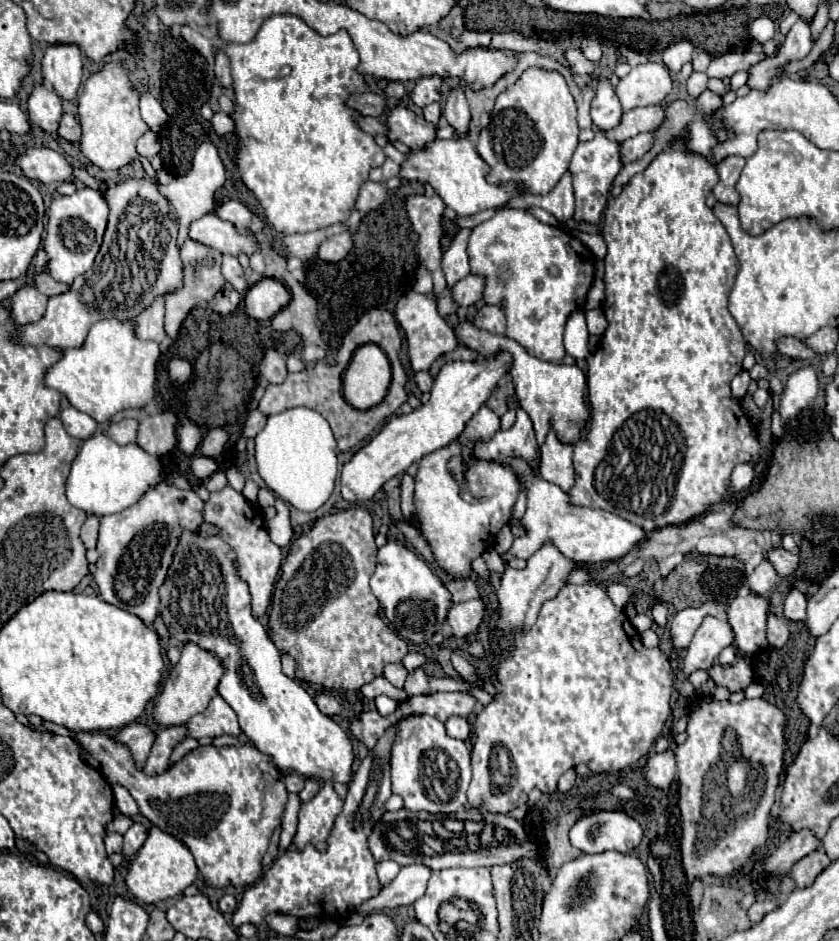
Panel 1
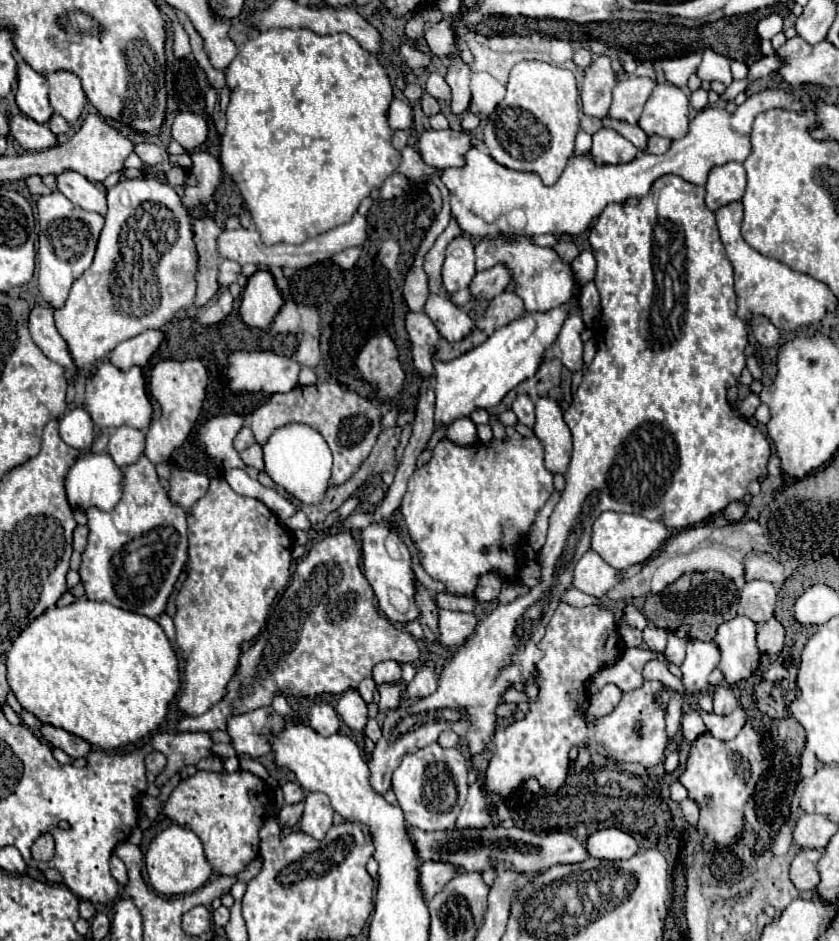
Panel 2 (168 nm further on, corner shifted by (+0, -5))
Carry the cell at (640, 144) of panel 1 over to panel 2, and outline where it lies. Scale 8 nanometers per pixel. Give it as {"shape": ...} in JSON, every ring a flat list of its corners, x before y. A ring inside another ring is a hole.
{"shape":[[650,137,648,141,648,147,646,147,646,153,654,153,654,155,660,155,660,153,666,153,666,149,670,149,670,139,666,137]]}

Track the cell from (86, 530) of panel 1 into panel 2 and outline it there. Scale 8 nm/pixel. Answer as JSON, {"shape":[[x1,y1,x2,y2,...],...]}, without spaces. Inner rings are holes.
{"shape":[[78,525,74,529,74,551,82,553,86,549,86,541,88,541,88,527,82,527]]}

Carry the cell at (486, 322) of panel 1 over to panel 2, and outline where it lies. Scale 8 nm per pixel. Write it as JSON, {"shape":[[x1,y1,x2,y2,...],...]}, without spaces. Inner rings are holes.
{"shape":[[504,291,504,293,500,293,498,297,494,297,488,303,488,309,486,309,484,315,494,317,496,327,504,327,510,321,514,321,514,319,524,315,524,303,514,291]]}

